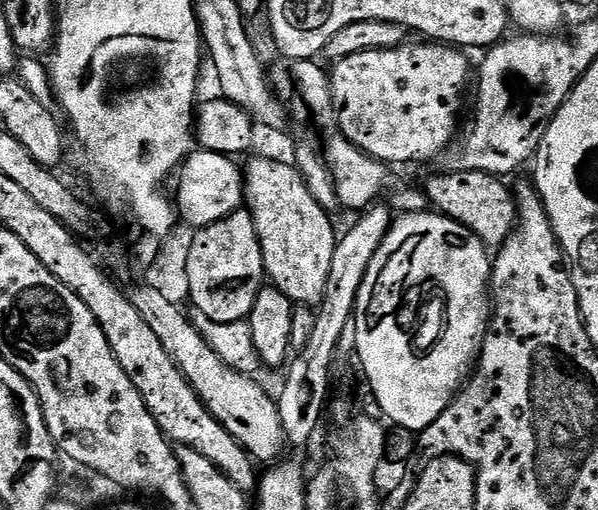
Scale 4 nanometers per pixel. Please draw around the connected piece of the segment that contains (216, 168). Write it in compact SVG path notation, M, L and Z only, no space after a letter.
M196 150L178 169L179 204L177 200L177 212L180 217L185 216L193 228L215 224L226 216L234 215L244 205L244 173L234 162L236 161L226 154Z

